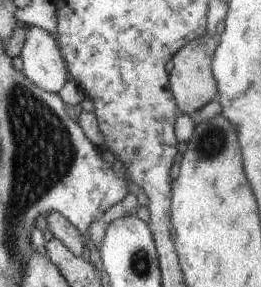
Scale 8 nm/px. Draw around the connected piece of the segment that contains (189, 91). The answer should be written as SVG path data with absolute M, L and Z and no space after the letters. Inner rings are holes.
M206 33L205 36L199 36L196 40L185 44L185 47L173 56L173 70L168 76L171 93L179 113L190 116L194 111L202 109L213 100L219 99L217 84L211 70L213 54L218 46L217 41L218 39L210 38Z

